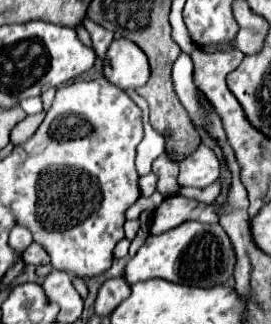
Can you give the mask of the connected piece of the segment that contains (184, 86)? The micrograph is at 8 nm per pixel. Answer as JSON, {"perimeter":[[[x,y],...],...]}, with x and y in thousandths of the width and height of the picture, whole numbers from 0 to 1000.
{"perimeter":[[[668,167],[638,204],[638,259],[646,259],[646,284],[668,309],[668,321],[683,327],[697,364],[712,370],[712,383],[734,401],[756,401],[756,340],[734,315],[720,259],[712,259],[712,185],[697,185],[697,167]]]}

